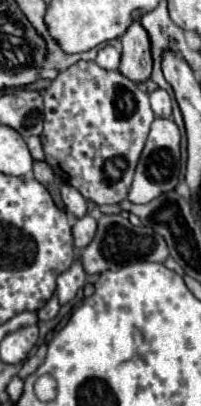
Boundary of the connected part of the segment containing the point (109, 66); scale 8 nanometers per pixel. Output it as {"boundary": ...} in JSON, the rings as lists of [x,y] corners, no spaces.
{"boundary":[[[105,46],[99,50],[95,62],[105,70],[117,70],[121,64],[121,54],[113,46]]]}

